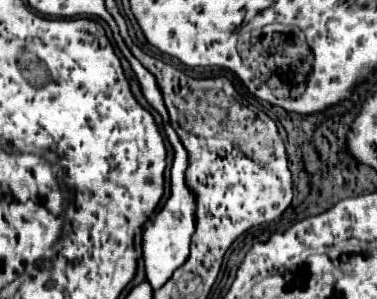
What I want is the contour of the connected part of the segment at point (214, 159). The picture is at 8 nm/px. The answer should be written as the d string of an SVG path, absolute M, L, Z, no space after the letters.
M150 55L138 57L142 65L156 77L166 109L170 113L170 123L178 133L180 141L186 145L188 157L192 159L192 167L188 167L188 183L190 189L196 193L198 211L196 211L196 231L190 245L190 257L212 257L212 267L222 265L222 257L226 249L234 243L238 235L246 229L256 225L266 225L278 219L284 209L292 201L292 177L288 171L286 149L282 139L278 137L274 121L264 113L254 113L242 103L242 97L234 89L234 85L226 77L208 77L208 79L194 79L188 77L184 71L154 59Z

